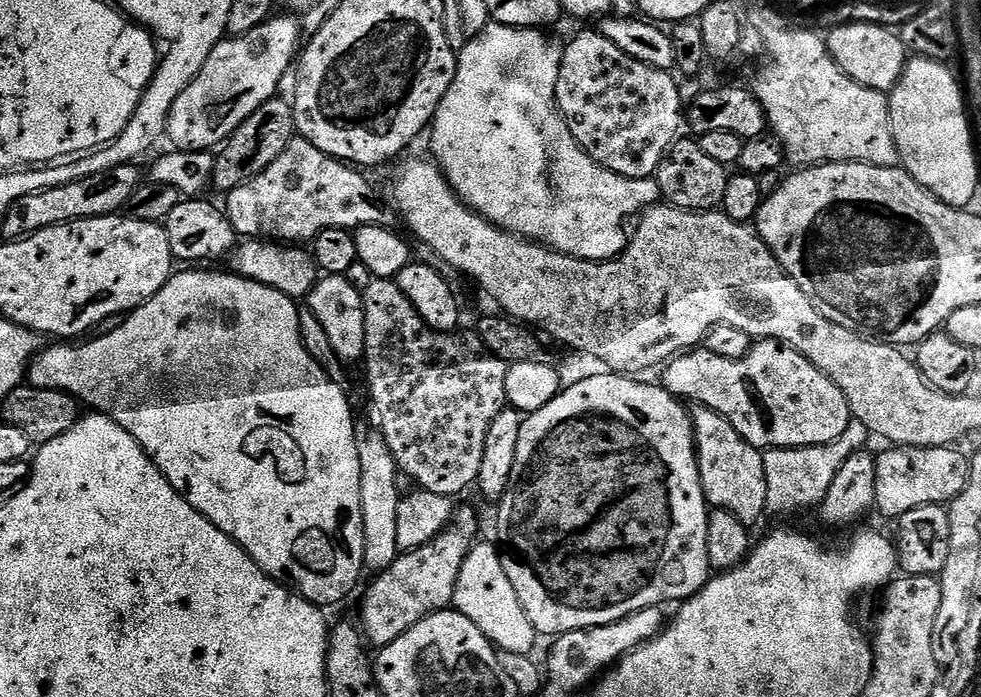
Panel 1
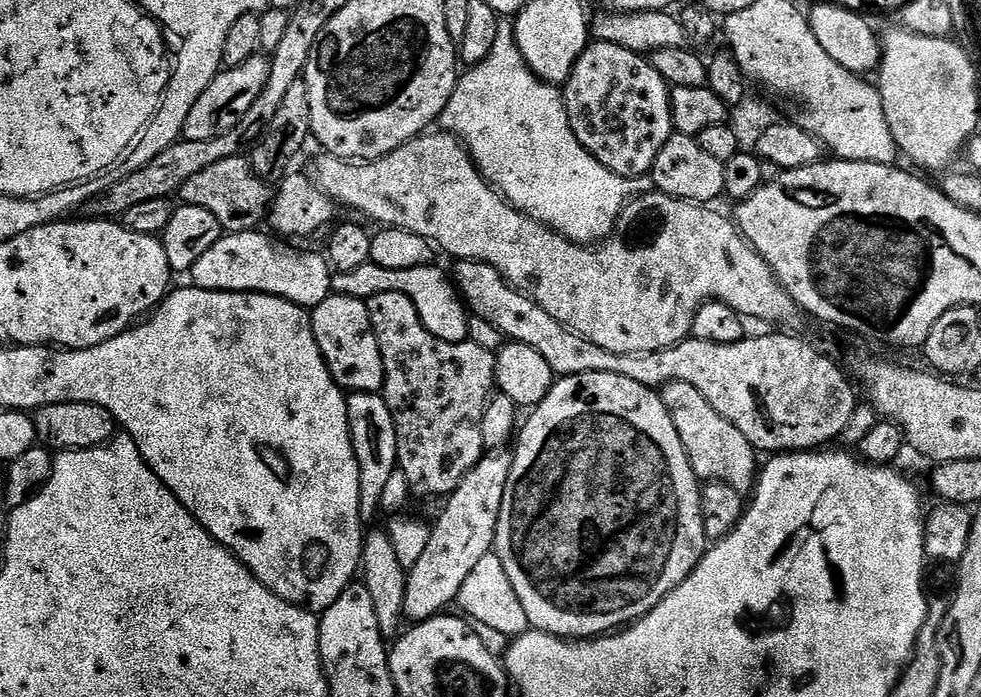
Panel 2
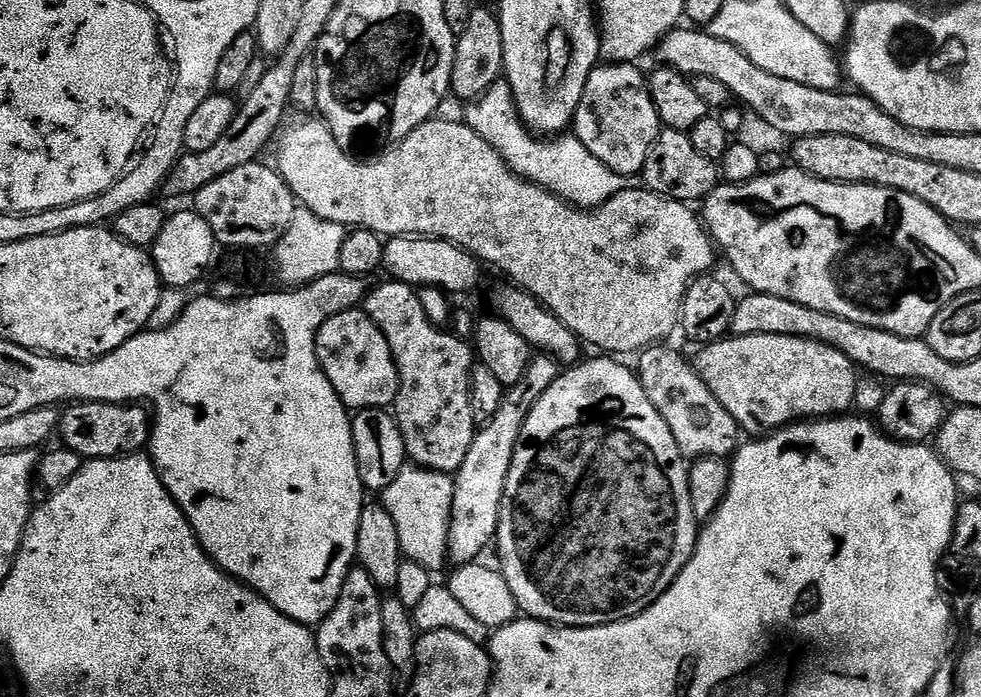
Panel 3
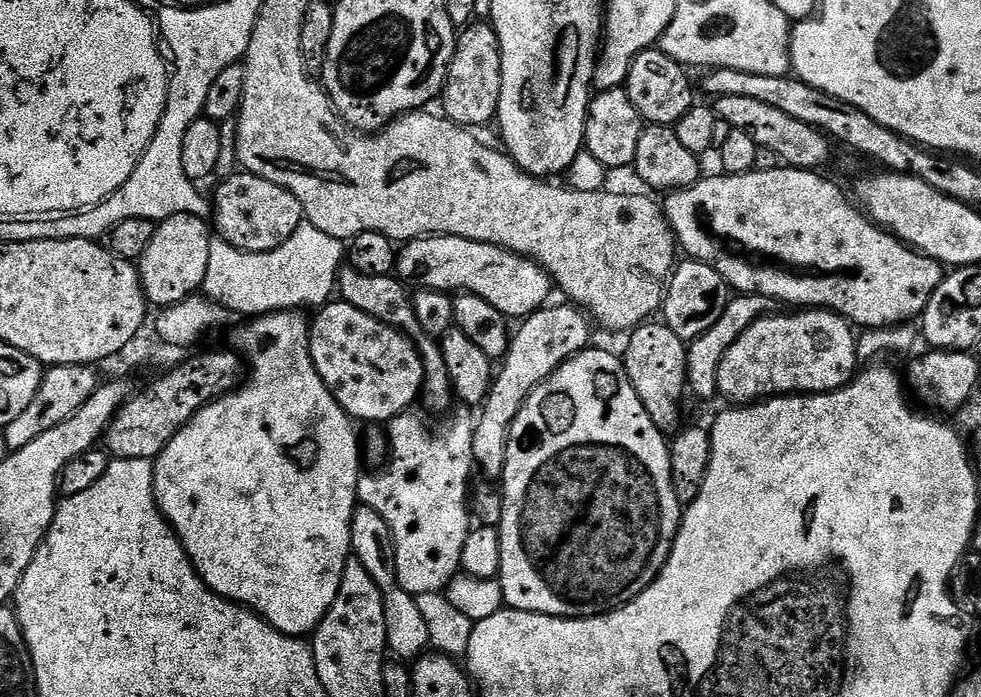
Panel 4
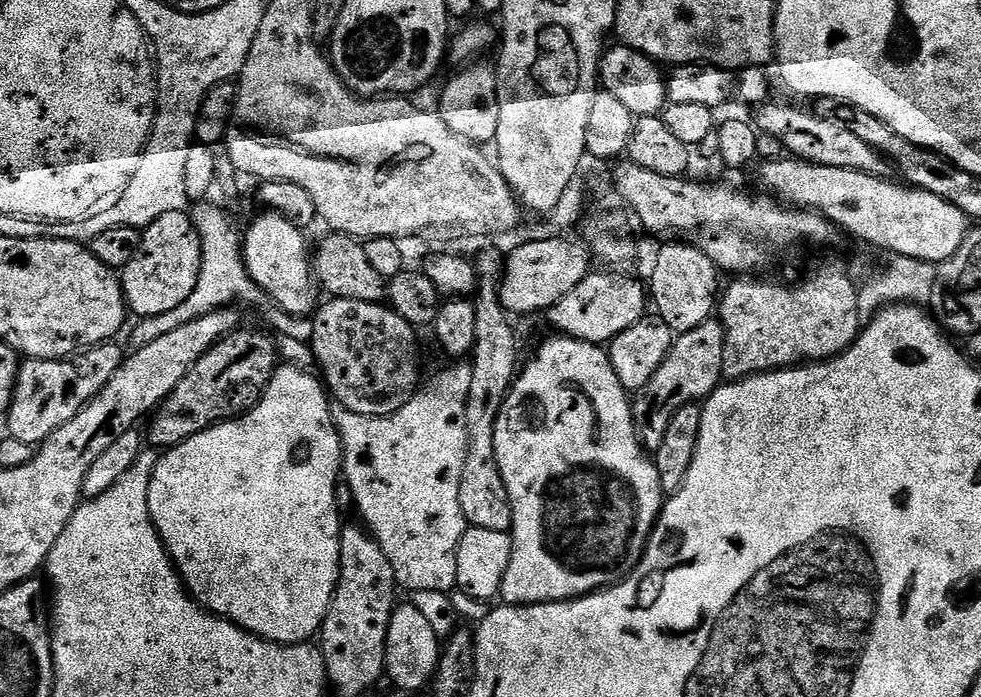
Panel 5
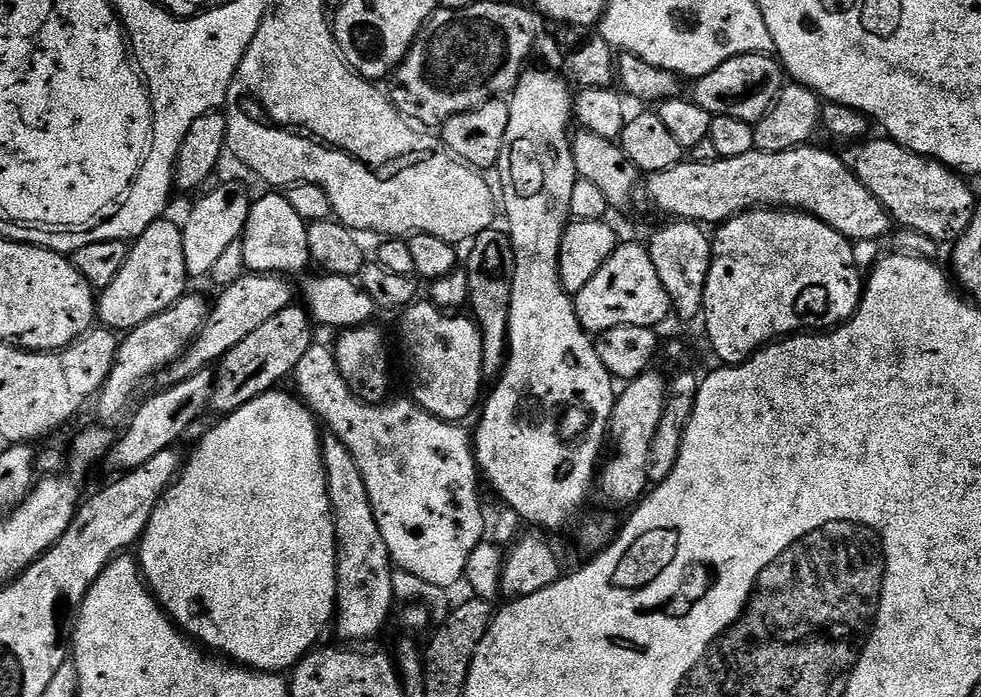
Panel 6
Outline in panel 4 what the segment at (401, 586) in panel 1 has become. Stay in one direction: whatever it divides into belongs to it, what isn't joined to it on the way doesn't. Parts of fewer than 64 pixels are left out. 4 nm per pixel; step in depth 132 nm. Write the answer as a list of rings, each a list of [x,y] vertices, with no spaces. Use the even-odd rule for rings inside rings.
[[[563,303],[558,305],[557,308],[545,306],[540,311],[533,312],[531,316],[525,316],[519,321],[520,329],[517,327],[513,331],[508,353],[502,361],[504,369],[501,372],[499,369],[495,373],[492,385],[490,386],[490,394],[475,417],[474,461],[478,465],[479,471],[481,468],[489,476],[485,476],[489,481],[496,482],[503,477],[504,467],[506,466],[508,435],[512,429],[514,418],[518,418],[518,414],[522,410],[522,406],[530,398],[530,394],[534,394],[534,390],[542,382],[546,382],[546,378],[550,378],[554,374],[554,370],[561,368],[570,357],[576,356],[589,347],[590,341],[588,339],[592,336],[592,328],[594,329],[593,321],[587,312],[573,306],[571,303]]]

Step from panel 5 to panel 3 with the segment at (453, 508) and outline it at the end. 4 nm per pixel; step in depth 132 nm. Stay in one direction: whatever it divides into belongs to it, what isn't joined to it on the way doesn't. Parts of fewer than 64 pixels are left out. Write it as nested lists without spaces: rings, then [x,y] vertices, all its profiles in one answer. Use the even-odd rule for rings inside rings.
[[[405,466],[398,478],[382,492],[382,505],[394,520],[403,557],[430,570],[448,560],[448,535],[452,529],[452,507],[456,481],[447,472]]]

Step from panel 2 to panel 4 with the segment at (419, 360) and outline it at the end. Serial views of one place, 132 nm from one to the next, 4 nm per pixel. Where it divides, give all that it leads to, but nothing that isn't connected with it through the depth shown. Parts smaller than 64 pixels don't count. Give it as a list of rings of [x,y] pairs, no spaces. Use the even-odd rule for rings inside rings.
[[[350,266],[340,269],[339,299],[354,305],[358,310],[362,310],[374,318],[378,318],[378,322],[382,322],[391,328],[397,328],[398,331],[403,332],[404,335],[409,336],[414,341],[416,349],[420,351],[422,366],[424,367],[422,404],[425,404],[432,412],[445,411],[444,413],[447,413],[453,407],[454,393],[448,367],[446,366],[446,358],[442,354],[439,343],[433,337],[424,335],[422,326],[418,322],[418,314],[414,314],[413,297],[410,292],[408,296],[407,291],[409,292],[409,289],[395,275],[362,274],[354,271]]]

